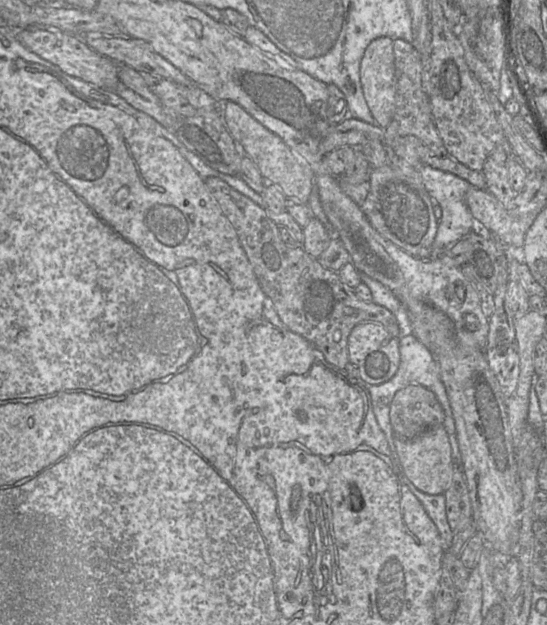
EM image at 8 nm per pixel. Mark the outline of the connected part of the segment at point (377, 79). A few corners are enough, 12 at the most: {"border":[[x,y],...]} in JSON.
{"border":[[392,38],[367,46],[360,81],[375,124],[387,128],[396,101]]}

